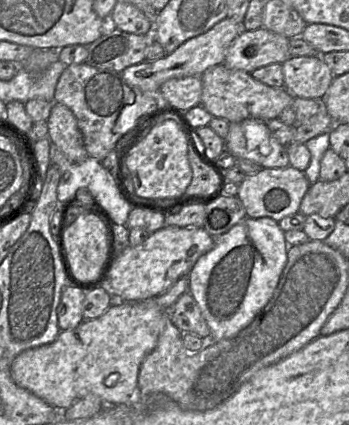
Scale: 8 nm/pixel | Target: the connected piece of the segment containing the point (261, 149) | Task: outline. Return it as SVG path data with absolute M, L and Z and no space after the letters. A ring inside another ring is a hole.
M245 119L230 123L224 143L225 150L235 158L253 161L263 168L289 166L286 146L274 137L264 120Z

